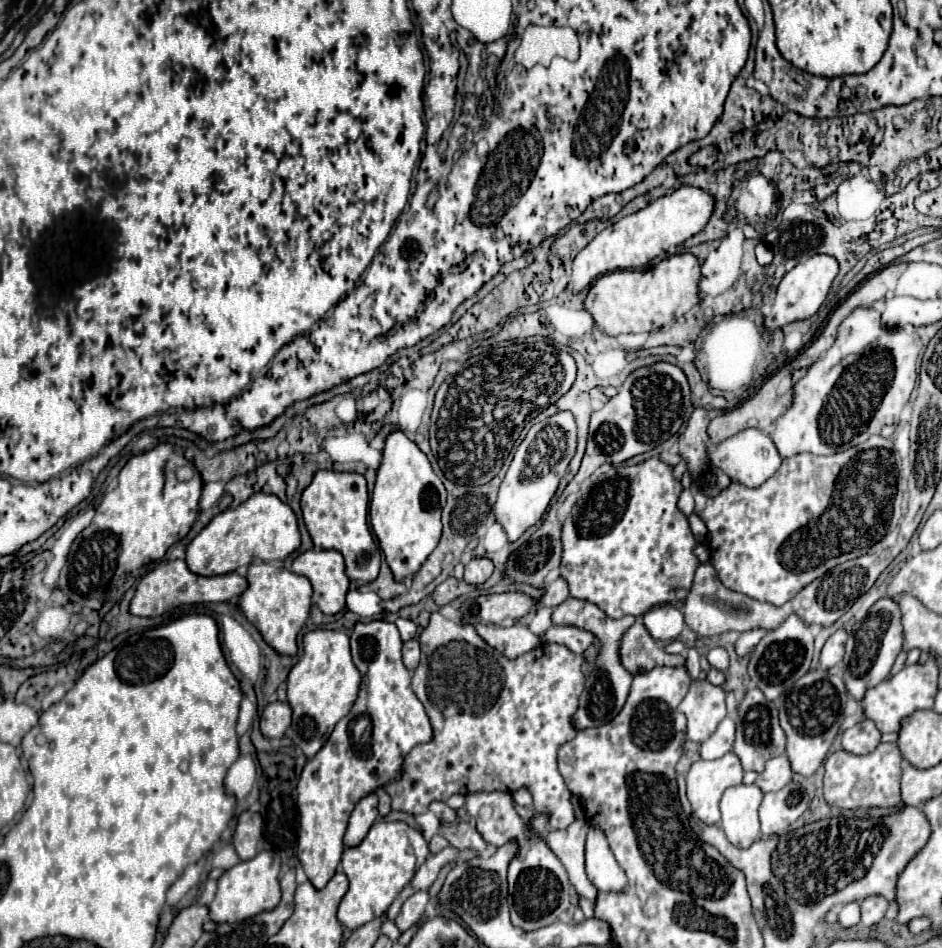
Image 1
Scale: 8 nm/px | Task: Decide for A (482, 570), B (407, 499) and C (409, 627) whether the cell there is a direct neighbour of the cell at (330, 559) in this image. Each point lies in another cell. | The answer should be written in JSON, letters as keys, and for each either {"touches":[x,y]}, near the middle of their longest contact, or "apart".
{"A":"apart","B":"apart","C":"apart"}

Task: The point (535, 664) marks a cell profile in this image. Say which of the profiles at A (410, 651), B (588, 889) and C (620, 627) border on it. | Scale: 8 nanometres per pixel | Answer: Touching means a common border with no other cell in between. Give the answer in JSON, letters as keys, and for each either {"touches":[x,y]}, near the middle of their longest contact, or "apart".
{"A":{"touches":[420,654]},"B":{"touches":[561,829]},"C":{"touches":[577,706]}}

